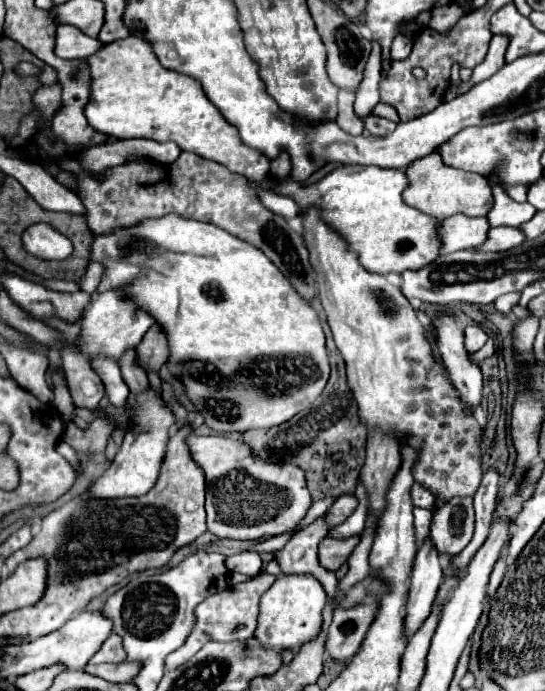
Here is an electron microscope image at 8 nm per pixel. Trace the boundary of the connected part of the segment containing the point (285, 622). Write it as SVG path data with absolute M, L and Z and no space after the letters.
M292 573L292 575L280 575L274 585L262 595L260 599L260 615L258 615L258 627L254 631L254 639L264 649L298 649L312 639L320 635L322 629L322 609L326 605L326 591L318 583L314 575L308 573Z

